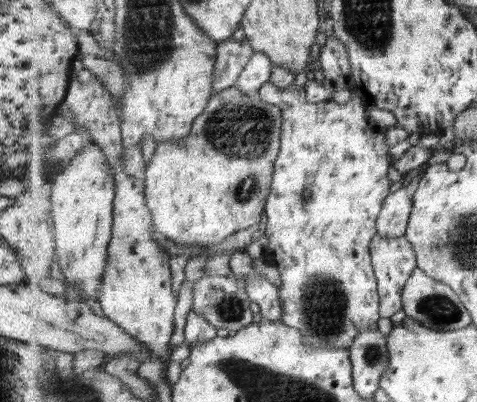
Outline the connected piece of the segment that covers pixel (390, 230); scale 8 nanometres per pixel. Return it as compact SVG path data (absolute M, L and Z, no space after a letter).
M403 184L386 198L384 209L378 217L378 234L383 238L405 237L413 209L413 190Z

